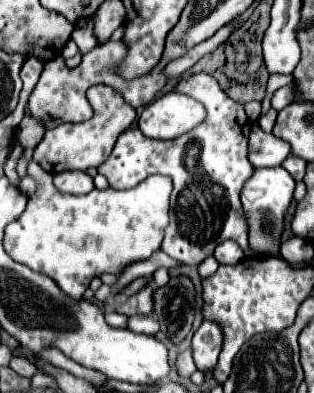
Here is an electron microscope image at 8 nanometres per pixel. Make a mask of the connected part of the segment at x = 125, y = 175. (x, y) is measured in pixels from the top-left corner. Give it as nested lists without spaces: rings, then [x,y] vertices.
[[[205,73],[181,79],[175,91],[187,93],[205,105],[207,117],[203,125],[171,141],[143,137],[137,127],[131,127],[119,135],[113,153],[103,165],[97,167],[97,171],[107,177],[113,189],[139,185],[143,179],[155,173],[169,175],[173,179],[171,221],[165,229],[161,249],[175,261],[199,265],[205,257],[213,255],[221,241],[227,239],[237,241],[247,255],[247,225],[243,221],[239,193],[255,171],[247,157],[251,121],[247,119],[243,105],[229,99],[221,91],[219,83]]]

